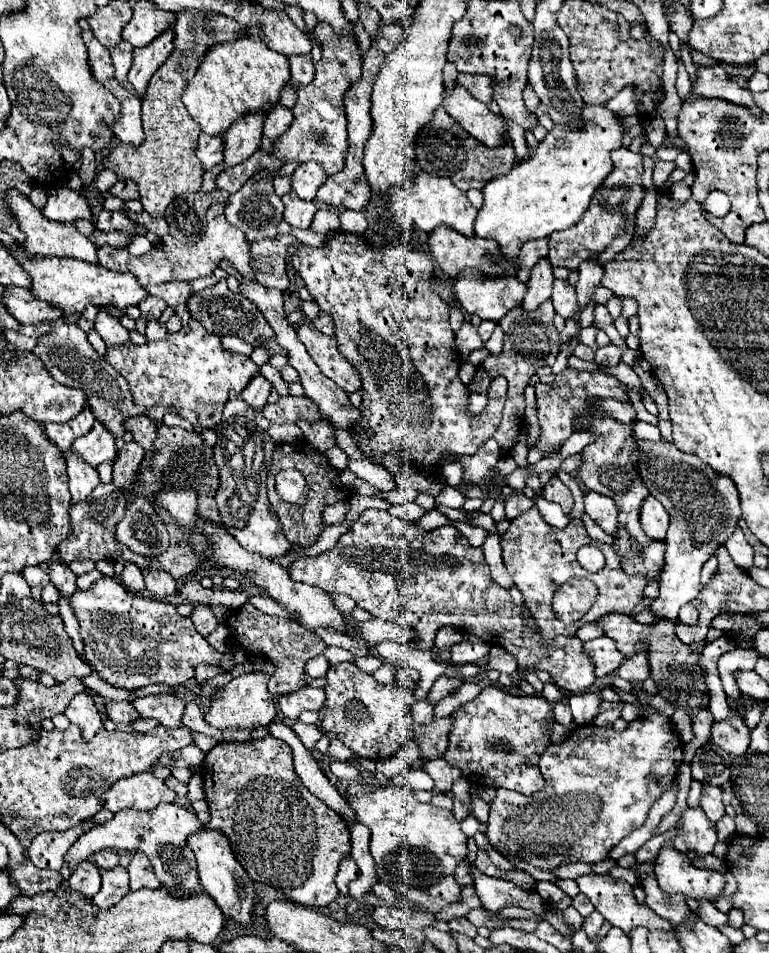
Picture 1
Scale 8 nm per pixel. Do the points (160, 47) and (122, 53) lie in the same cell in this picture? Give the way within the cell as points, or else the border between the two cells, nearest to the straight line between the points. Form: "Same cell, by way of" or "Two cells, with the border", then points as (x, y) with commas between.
Two cells, with the border (135, 47), (135, 51), (133, 54), (133, 65), (131, 66), (129, 73), (127, 74), (127, 80), (134, 86), (135, 93)

